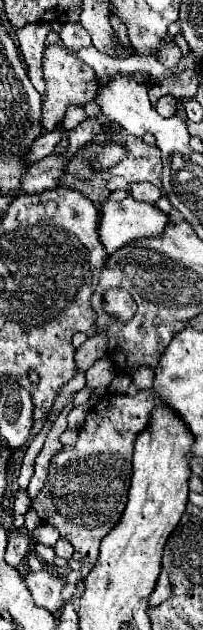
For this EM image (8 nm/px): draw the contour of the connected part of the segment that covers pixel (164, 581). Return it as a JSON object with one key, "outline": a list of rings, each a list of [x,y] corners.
{"outline":[[[161,571],[159,581],[157,581],[157,585],[155,585],[155,591],[153,591],[151,597],[149,597],[149,605],[151,605],[151,607],[157,607],[157,605],[161,605],[169,595],[171,595],[171,585],[169,585],[167,573]]]}

